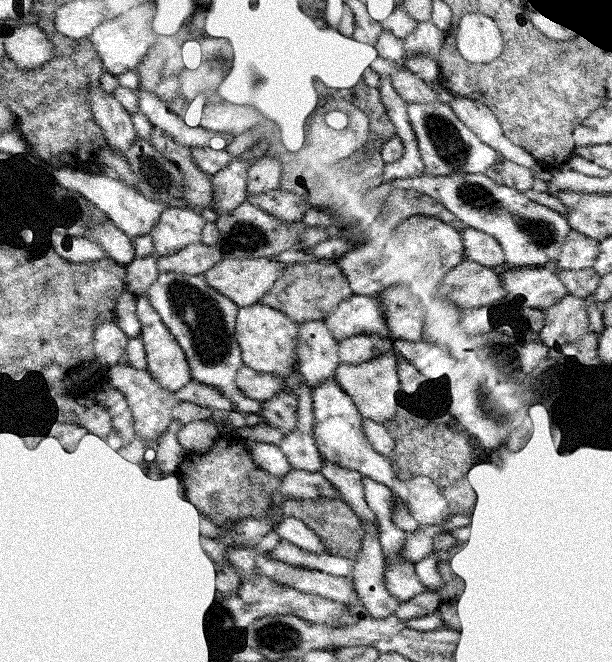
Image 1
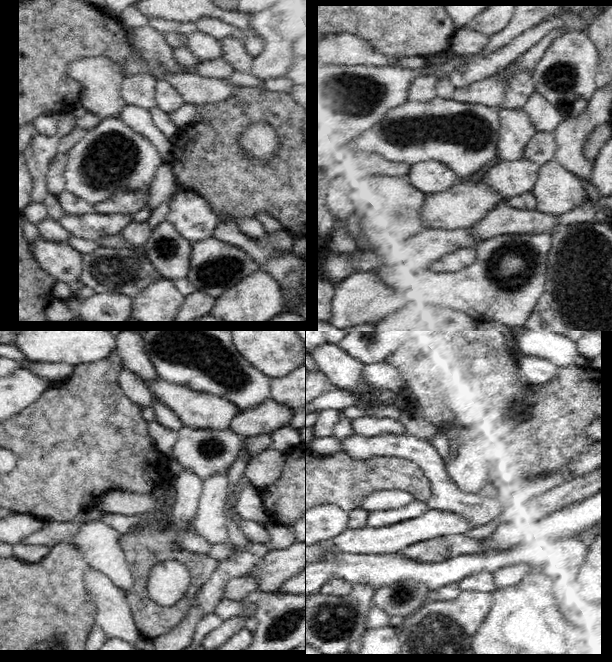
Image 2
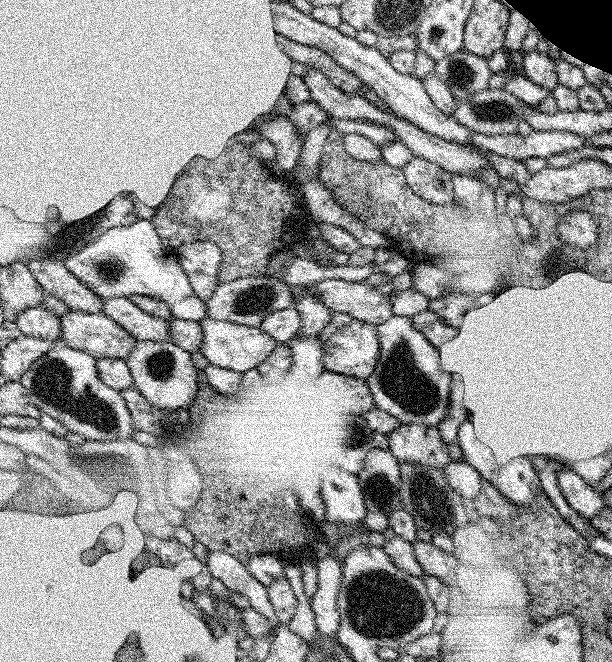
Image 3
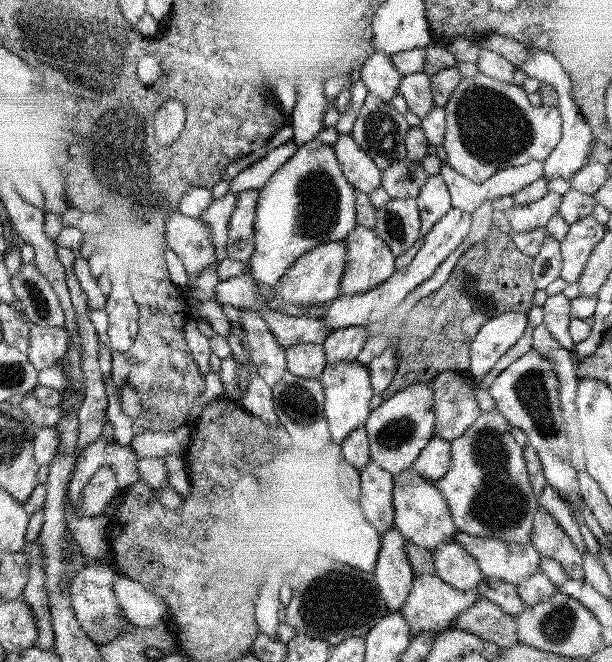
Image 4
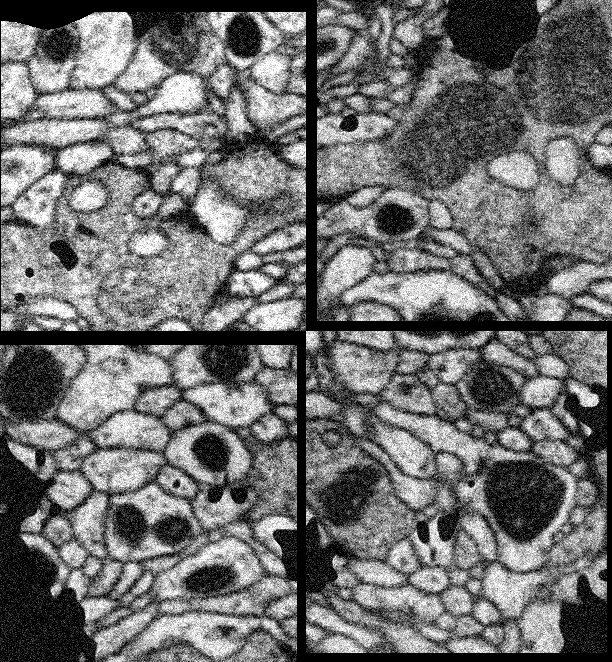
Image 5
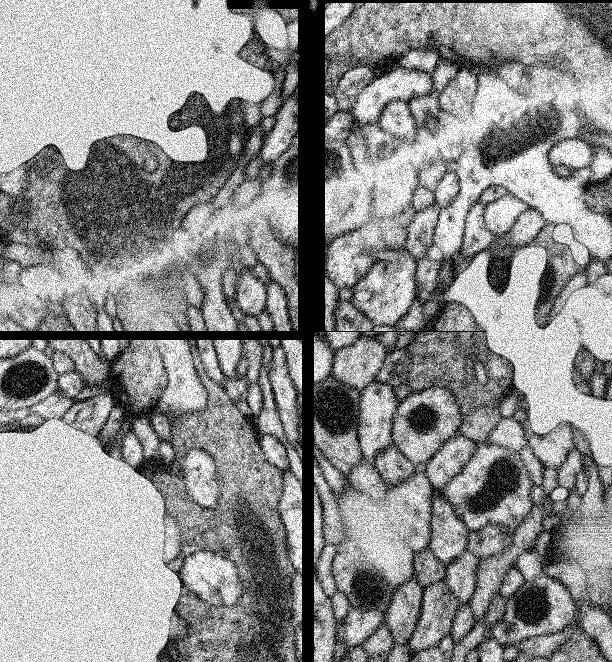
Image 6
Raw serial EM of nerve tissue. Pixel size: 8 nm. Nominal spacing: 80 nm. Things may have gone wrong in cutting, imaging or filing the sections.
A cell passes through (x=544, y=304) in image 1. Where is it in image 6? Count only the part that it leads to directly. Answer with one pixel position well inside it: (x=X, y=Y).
(x=460, y=576)

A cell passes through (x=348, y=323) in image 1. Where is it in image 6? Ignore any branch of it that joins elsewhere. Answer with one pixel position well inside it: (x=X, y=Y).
(x=378, y=404)

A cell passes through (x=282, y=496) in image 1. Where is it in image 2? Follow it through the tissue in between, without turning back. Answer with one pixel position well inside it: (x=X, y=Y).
(x=482, y=507)

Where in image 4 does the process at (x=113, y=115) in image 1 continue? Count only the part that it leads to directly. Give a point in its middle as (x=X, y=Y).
(x=380, y=76)

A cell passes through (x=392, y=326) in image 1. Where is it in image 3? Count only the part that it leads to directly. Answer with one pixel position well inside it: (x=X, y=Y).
(x=185, y=334)

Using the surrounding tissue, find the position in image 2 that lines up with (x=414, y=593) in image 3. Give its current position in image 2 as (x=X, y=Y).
(x=91, y=194)

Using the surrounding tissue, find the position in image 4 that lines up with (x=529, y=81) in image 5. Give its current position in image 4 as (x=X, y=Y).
(x=90, y=90)

